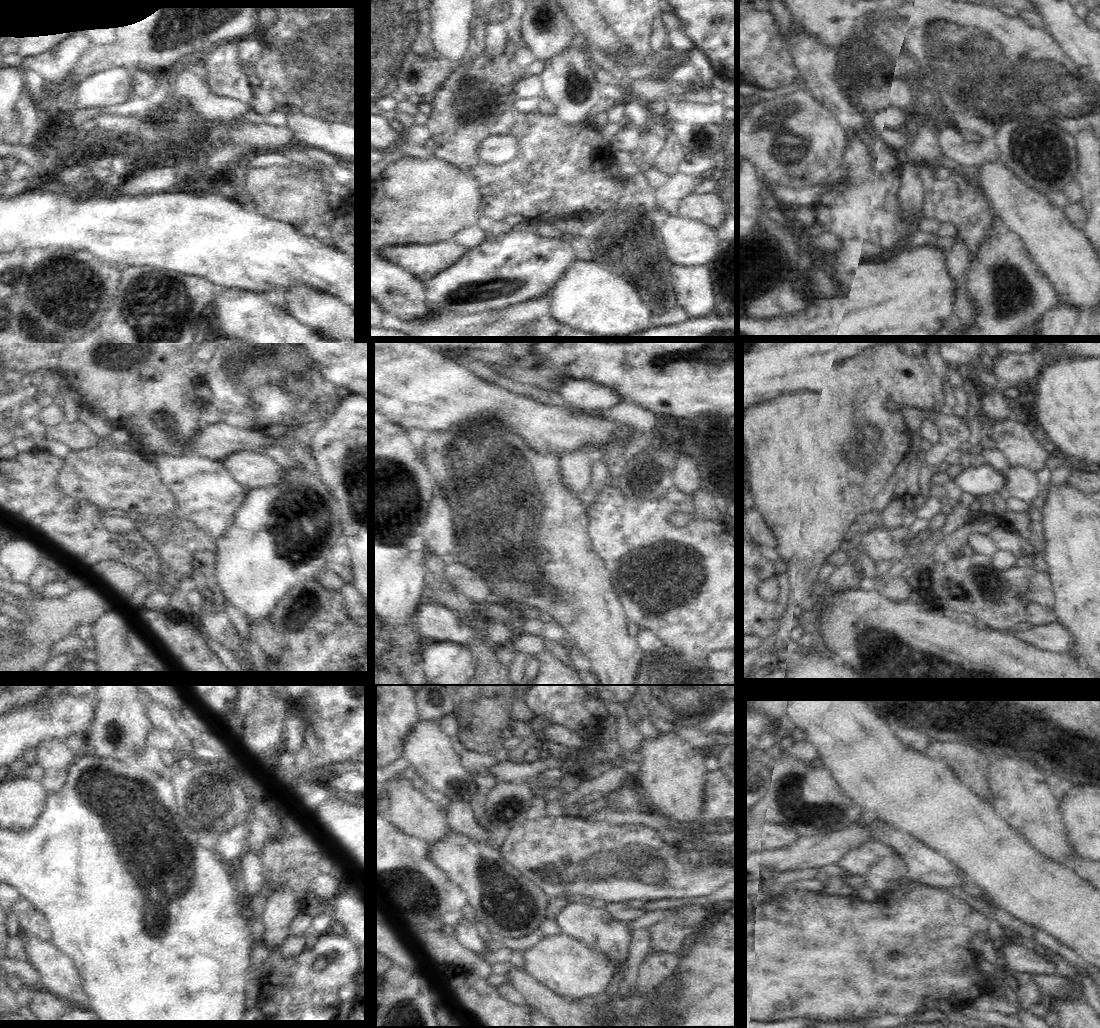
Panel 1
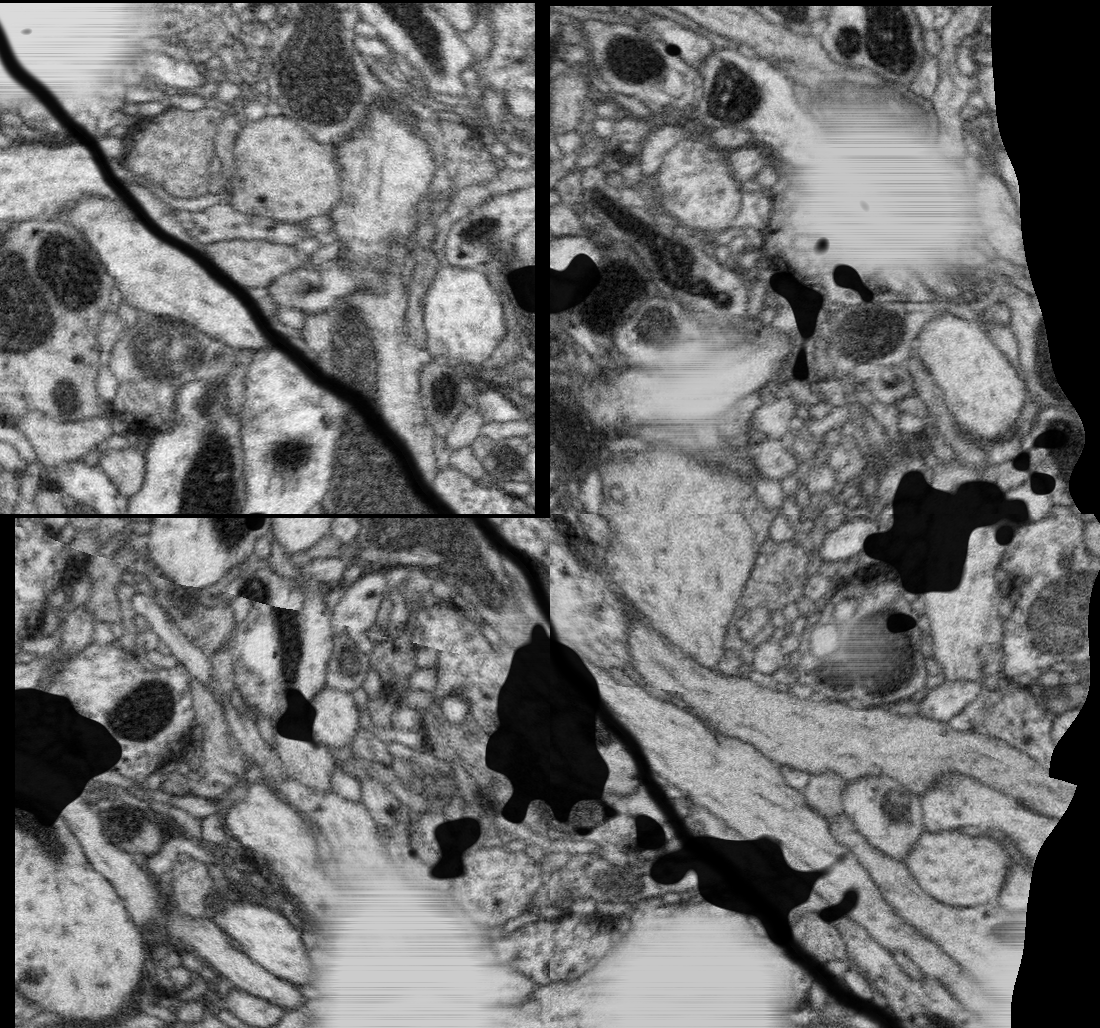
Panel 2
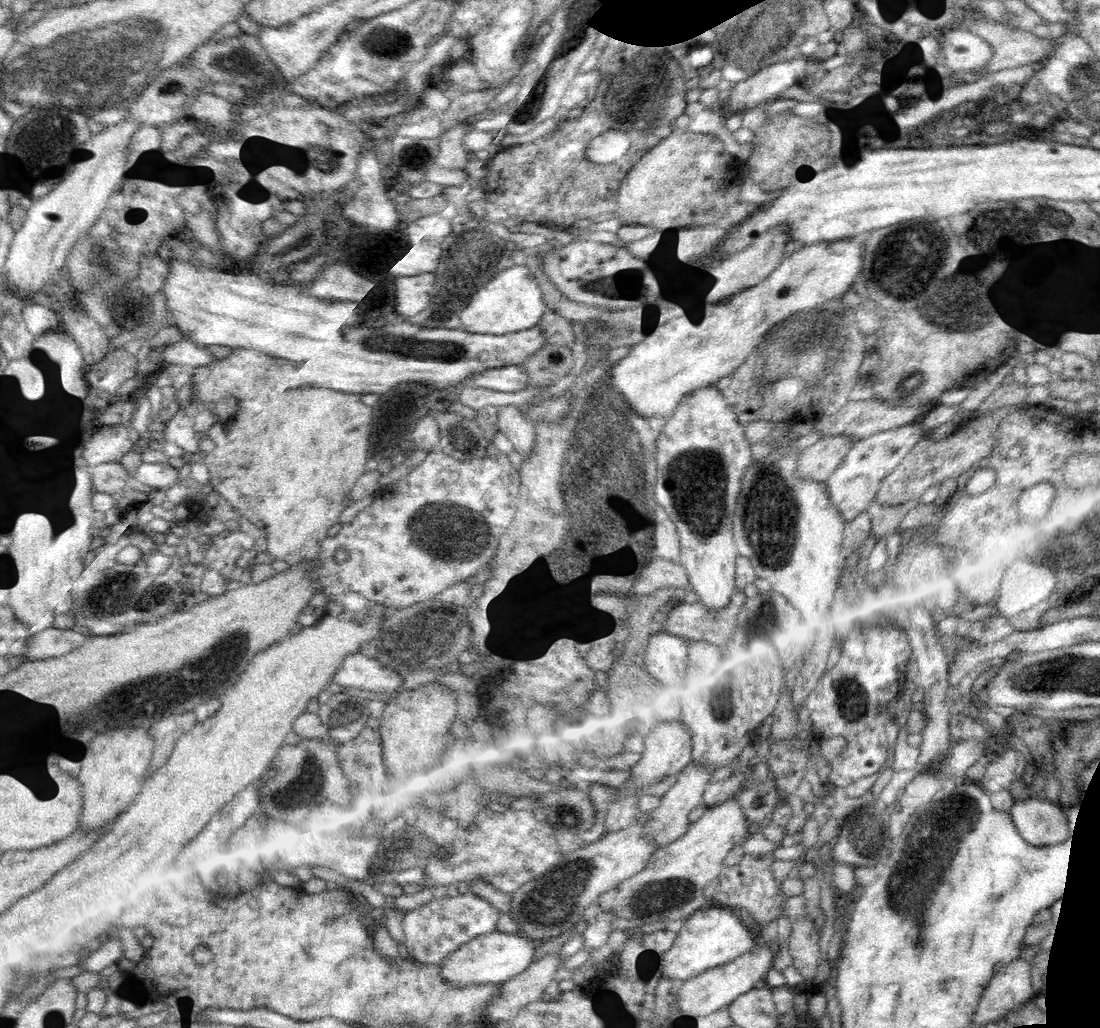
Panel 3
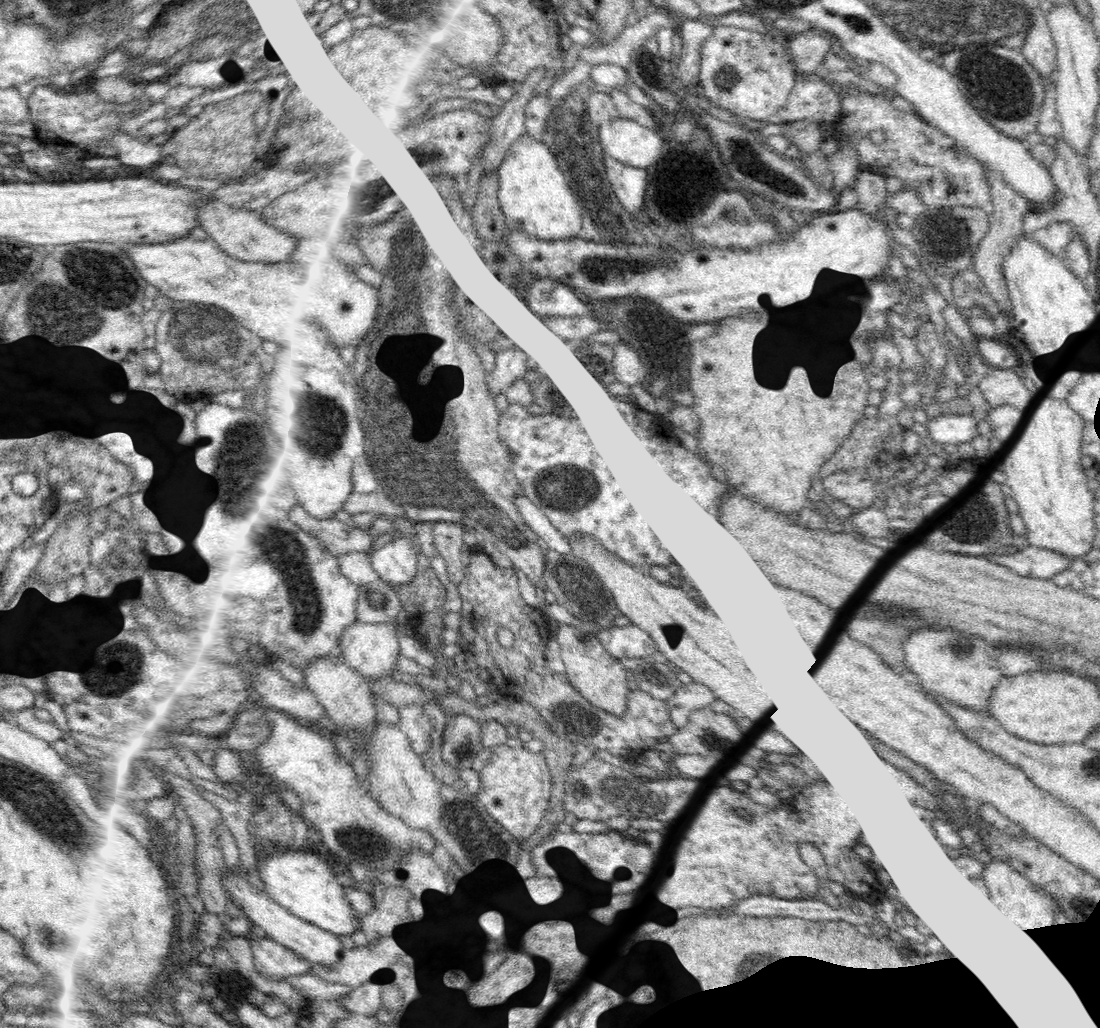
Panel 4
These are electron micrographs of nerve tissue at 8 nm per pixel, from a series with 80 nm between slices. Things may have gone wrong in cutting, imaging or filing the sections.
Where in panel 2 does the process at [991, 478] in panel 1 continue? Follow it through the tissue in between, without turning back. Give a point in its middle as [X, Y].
[848, 541]

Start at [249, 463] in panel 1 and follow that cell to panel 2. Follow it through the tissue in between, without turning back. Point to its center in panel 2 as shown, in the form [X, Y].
[127, 469]

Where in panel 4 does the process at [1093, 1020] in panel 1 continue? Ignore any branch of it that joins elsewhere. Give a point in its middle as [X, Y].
[1015, 903]

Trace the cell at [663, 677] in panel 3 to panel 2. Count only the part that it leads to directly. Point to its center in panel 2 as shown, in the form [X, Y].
[358, 608]

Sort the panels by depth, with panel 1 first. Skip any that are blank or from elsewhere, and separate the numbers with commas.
1, 3, 4, 2

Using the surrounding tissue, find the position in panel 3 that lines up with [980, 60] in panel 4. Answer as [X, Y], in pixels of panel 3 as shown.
[52, 119]

